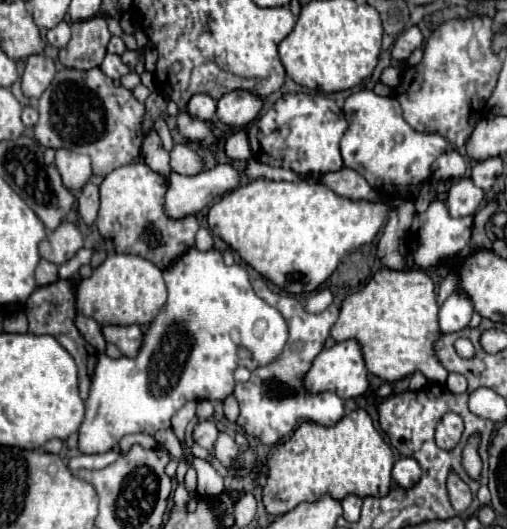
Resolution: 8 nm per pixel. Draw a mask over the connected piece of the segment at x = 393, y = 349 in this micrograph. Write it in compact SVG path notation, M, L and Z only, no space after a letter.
M383 268L373 276L373 282L365 284L361 292L355 292L343 300L339 320L331 328L331 336L335 342L343 342L347 338L359 338L363 342L363 356L371 374L379 376L385 382L397 382L405 376L421 372L427 380L445 384L449 372L439 362L433 344L441 338L439 322L437 322L437 294L433 280L423 270L389 270Z

